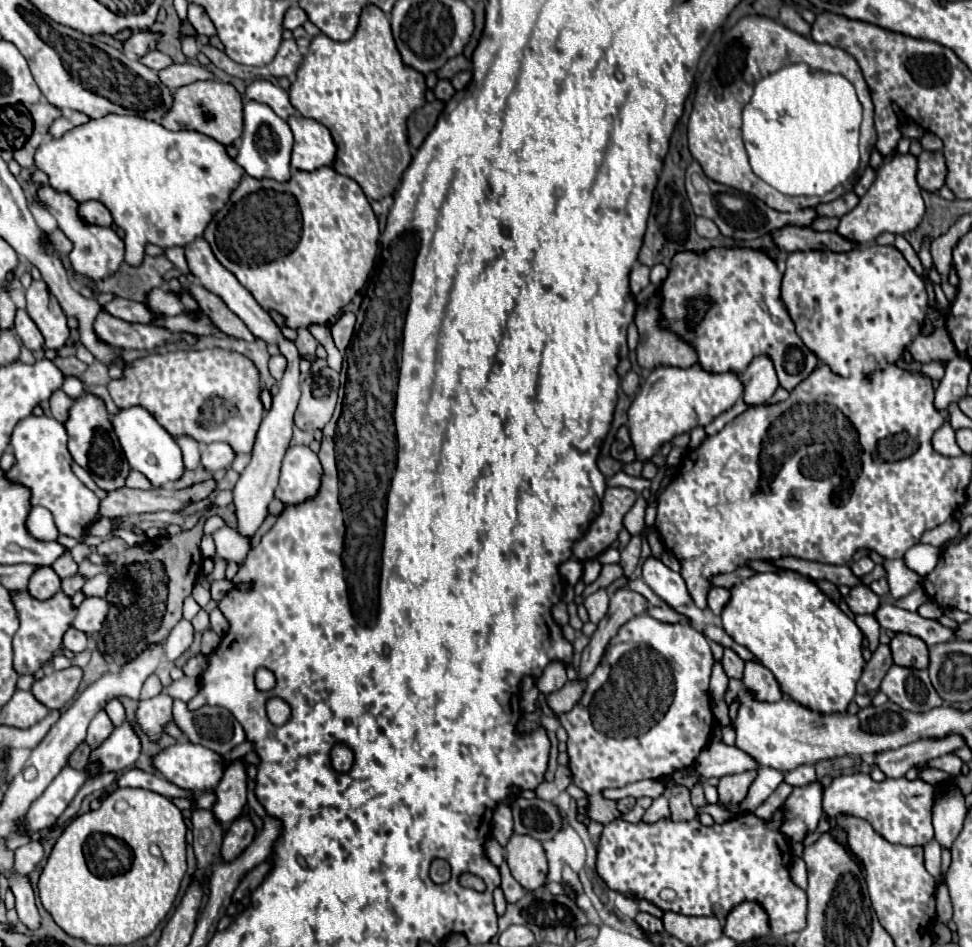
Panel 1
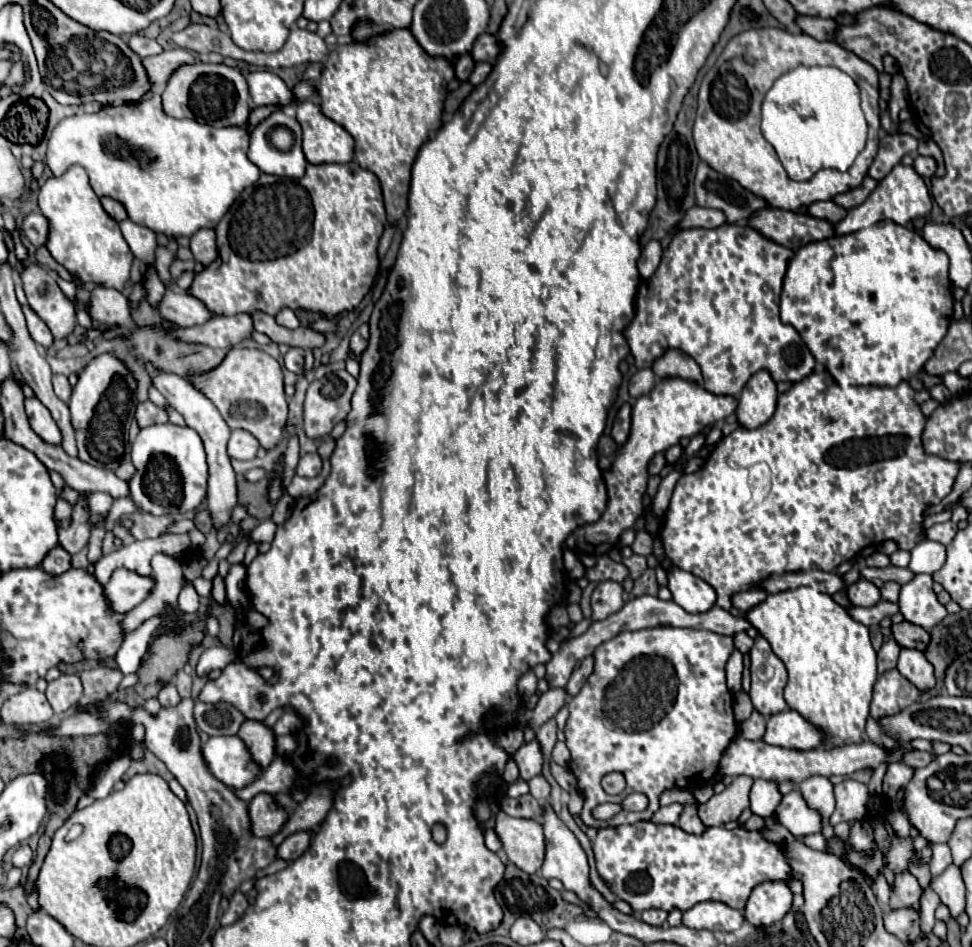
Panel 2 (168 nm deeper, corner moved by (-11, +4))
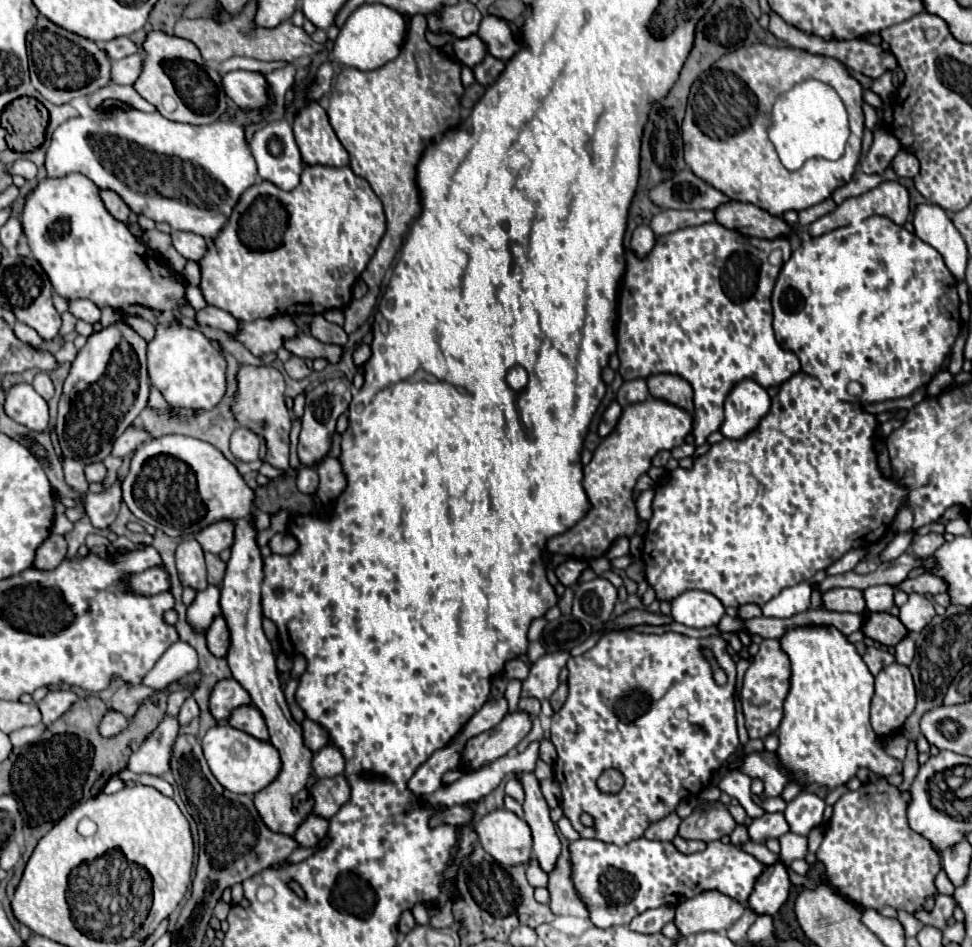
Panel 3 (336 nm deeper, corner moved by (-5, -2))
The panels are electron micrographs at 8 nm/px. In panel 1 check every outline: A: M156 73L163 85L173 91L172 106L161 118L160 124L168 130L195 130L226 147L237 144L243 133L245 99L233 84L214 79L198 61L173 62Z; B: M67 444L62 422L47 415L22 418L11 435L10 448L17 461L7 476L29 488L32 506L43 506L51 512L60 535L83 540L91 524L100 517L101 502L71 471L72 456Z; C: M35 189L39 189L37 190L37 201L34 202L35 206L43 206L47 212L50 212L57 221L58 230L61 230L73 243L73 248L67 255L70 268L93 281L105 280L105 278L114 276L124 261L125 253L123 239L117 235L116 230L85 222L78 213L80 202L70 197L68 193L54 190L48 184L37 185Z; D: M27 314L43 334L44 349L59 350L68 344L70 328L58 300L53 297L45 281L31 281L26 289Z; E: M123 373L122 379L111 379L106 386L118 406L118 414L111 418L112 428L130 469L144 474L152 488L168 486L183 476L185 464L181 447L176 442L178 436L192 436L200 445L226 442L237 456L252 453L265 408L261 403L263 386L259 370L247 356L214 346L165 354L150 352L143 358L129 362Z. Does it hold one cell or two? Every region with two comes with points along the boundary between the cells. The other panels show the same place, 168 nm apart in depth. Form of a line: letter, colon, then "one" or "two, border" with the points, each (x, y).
A: two, border (213, 79), (207, 78), (191, 81), (188, 84), (180, 85), (173, 91)
B: one
C: one
D: one
E: two, border (118, 409), (141, 405), (175, 439)

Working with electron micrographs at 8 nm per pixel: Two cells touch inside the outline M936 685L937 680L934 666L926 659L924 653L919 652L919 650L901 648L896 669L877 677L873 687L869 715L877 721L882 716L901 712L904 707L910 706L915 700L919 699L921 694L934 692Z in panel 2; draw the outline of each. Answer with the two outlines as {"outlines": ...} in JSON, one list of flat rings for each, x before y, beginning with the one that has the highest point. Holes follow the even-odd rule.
{"outlines":[[[901,648,896,669,919,691,919,695,934,692,937,685,935,669,919,650]],[[897,669,890,670,877,677,869,715,877,721,882,716,901,712,904,707,910,706,919,698,919,691,912,683,901,677]]]}

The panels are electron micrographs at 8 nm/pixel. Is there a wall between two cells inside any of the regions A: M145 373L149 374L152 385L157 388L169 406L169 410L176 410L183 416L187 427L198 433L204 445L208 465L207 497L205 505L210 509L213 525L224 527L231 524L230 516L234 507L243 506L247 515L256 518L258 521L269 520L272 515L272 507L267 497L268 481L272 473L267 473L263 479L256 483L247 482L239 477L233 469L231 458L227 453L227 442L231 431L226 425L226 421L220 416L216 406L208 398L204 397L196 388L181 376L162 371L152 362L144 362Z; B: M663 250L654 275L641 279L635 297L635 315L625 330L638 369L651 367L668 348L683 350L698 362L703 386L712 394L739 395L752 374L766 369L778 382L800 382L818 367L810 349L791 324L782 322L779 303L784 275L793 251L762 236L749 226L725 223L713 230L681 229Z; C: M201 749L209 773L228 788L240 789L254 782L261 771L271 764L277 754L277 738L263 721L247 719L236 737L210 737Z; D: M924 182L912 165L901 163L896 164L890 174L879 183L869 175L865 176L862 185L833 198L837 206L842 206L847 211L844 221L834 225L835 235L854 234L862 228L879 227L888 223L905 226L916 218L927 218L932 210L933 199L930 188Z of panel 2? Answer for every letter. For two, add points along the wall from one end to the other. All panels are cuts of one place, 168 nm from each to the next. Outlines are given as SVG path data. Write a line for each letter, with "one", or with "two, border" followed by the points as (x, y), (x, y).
A: two, border (238, 476), (236, 479), (237, 505)
B: one
C: two, border (237, 734), (237, 737), (244, 744), (248, 756), (261, 770)
D: two, border (879, 183), (861, 203), (847, 211)

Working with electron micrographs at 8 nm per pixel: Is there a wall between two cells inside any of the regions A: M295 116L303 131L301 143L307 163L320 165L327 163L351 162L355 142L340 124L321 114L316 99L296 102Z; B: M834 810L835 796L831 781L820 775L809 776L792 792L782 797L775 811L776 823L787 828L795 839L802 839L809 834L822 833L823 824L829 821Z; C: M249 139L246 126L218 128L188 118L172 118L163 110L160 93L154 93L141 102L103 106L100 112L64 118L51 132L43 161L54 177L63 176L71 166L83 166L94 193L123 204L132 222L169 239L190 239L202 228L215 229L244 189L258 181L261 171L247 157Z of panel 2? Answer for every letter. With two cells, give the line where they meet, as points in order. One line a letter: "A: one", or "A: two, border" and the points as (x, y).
A: one
B: two, border (798, 787), (805, 801), (809, 805), (814, 806), (822, 815), (823, 823)
C: one

